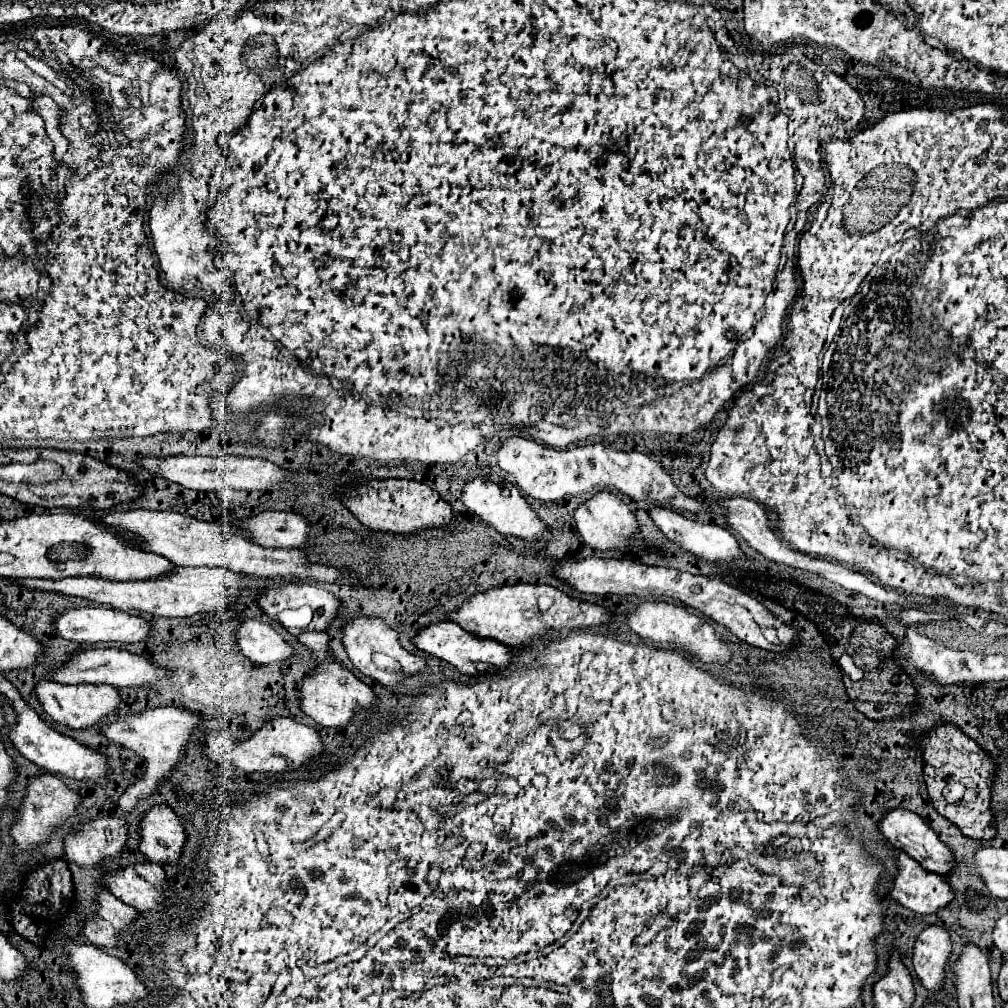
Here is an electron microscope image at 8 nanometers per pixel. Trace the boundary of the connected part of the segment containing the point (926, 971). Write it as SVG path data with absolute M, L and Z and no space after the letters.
M926 927L914 947L912 963L918 979L928 991L940 991L946 977L946 961L952 953L950 935L942 927Z

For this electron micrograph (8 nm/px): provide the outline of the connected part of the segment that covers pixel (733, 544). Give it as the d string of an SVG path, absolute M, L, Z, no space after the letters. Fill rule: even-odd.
M654 507L648 511L650 519L656 523L656 527L674 543L678 543L682 549L686 549L688 553L692 553L694 557L702 559L702 561L730 561L730 559L740 559L744 557L742 549L738 547L738 541L734 539L734 535L728 529L722 529L718 525L704 525L698 521L692 521L672 509L664 509L664 507Z

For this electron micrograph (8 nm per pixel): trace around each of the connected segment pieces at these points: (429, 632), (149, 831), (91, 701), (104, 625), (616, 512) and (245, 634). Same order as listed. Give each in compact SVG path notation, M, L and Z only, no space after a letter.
M440 621L440 623L432 623L424 629L420 629L414 637L412 637L412 643L420 649L420 651L426 651L428 655L432 657L438 657L450 665L454 665L460 673L466 673L466 675L478 675L476 671L476 663L488 663L488 665L494 665L494 667L506 667L512 659L512 651L510 647L494 641L494 639L480 639L480 637L474 637L470 635L468 631L464 631L462 627L458 627L456 623L450 623L450 621Z
M166 805L150 807L140 821L140 851L154 863L178 861L184 845L184 827Z
M38 681L34 685L34 693L36 693L42 709L56 723L68 725L72 729L84 729L84 727L90 727L90 725L100 725L100 719L114 713L118 703L120 703L118 691L110 685L86 685L86 683L60 685L60 683L54 683L54 681Z
M84 607L84 609L68 609L54 619L54 629L60 637L76 643L98 643L98 641L118 641L118 643L136 643L148 639L148 621L136 615L128 615L116 609L104 607Z
M600 491L588 501L584 501L580 507L576 507L574 519L576 519L576 531L584 537L584 541L590 547L600 549L600 551L616 551L616 549L628 547L630 535L634 535L638 527L636 517L628 509L628 505L622 503L622 499L618 499L614 493L608 493L608 491Z
M246 619L234 629L238 651L252 663L268 665L294 655L292 647L264 621Z

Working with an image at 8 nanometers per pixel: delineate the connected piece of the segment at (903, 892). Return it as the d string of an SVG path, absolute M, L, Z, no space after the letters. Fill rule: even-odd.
M894 851L898 861L898 873L890 895L914 913L934 913L954 899L954 893L940 875L928 873L904 851Z

